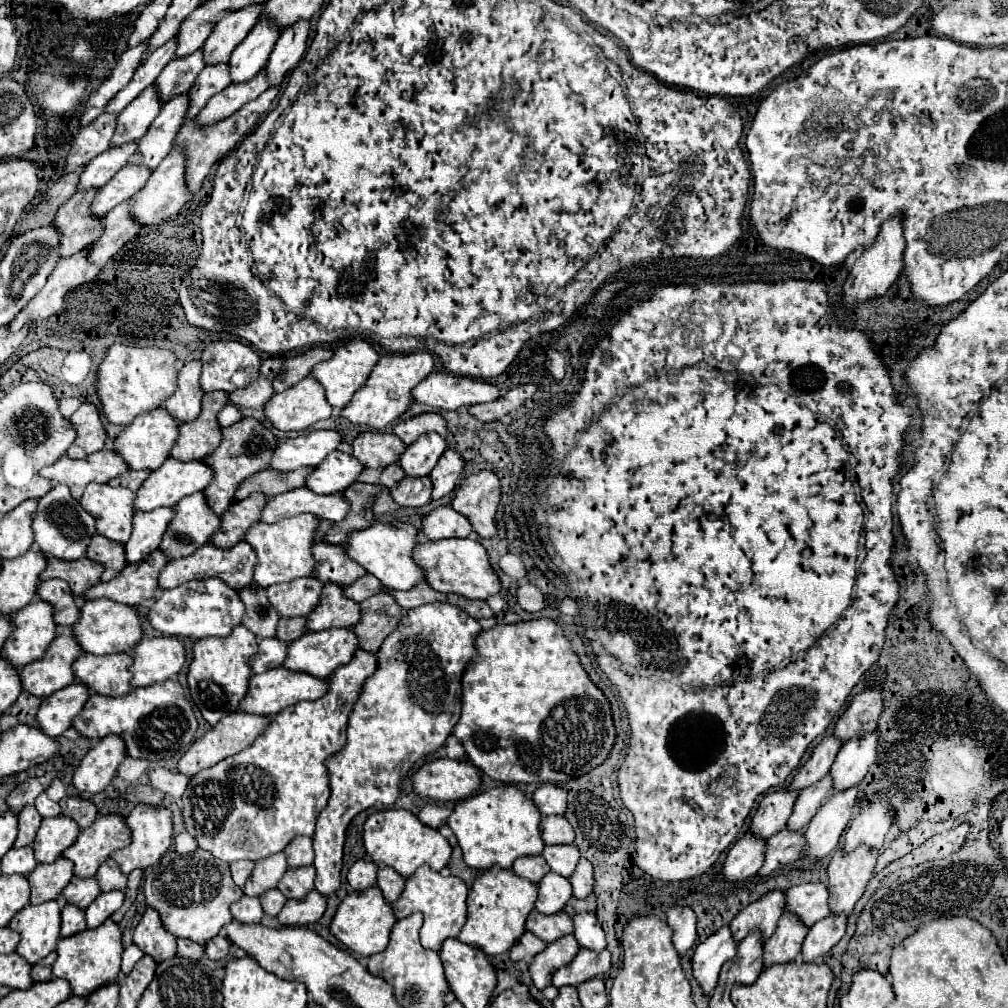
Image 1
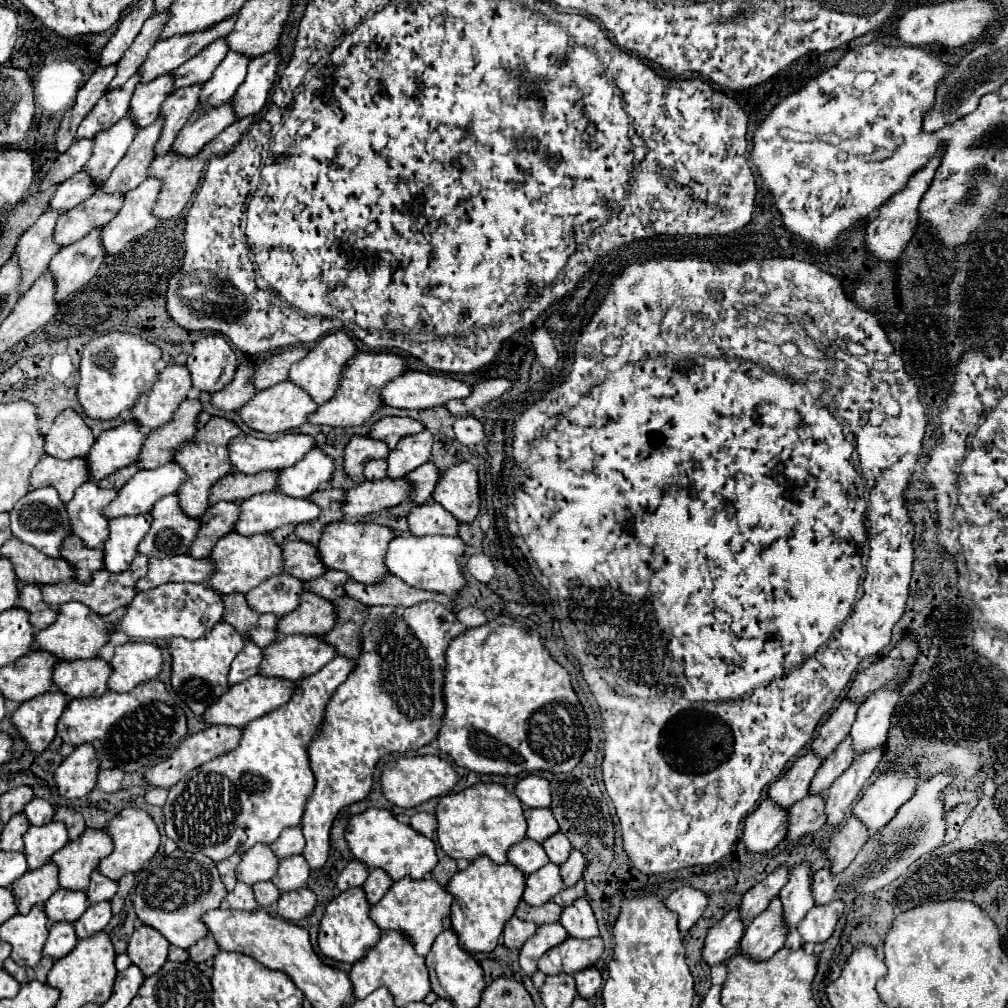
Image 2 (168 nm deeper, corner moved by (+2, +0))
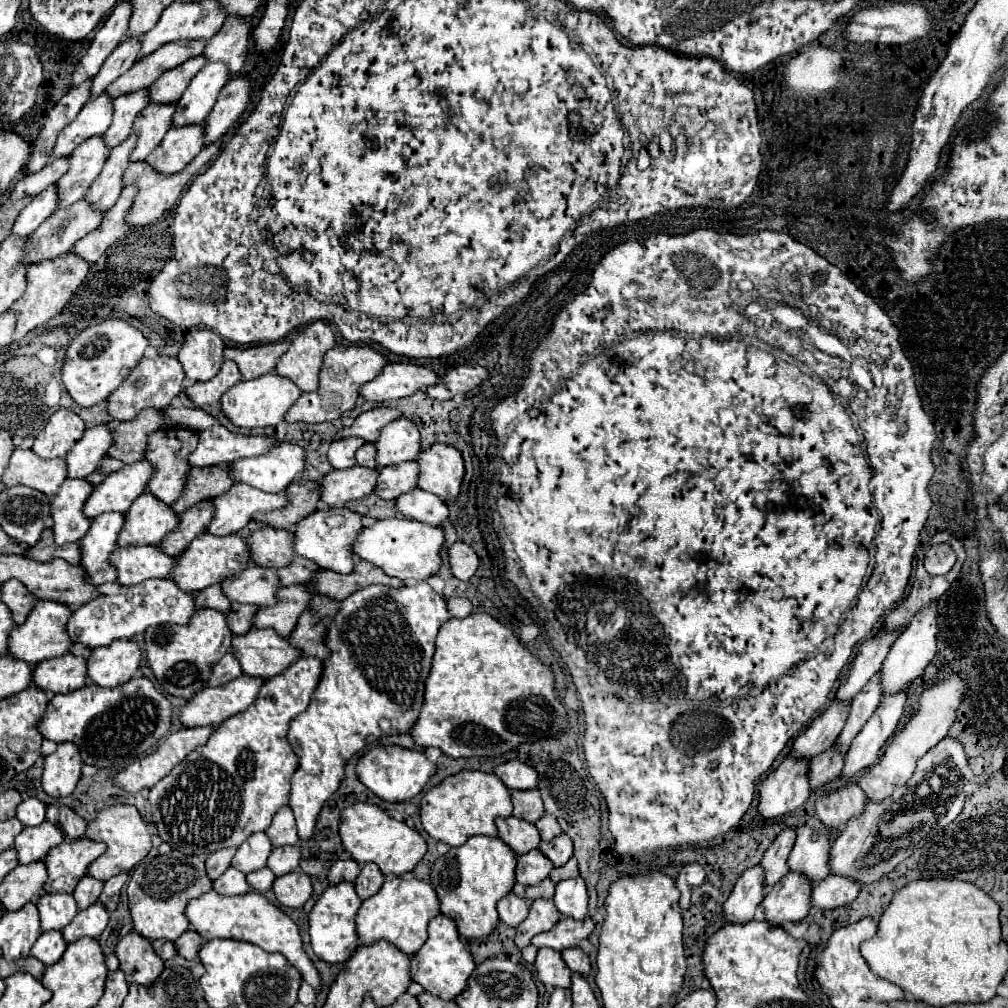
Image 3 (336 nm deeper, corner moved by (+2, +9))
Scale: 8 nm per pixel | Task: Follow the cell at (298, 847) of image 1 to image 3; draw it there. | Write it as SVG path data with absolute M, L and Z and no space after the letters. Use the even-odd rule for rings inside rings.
M282 807L274 817L272 817L272 825L268 827L266 835L270 837L274 847L284 847L284 845L296 845L298 839L298 831L296 831L296 821L294 821L294 813L290 807Z

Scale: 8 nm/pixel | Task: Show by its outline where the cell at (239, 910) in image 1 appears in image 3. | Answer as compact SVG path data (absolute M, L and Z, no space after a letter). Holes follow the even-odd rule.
M228 867L216 881L214 881L214 891L222 895L244 895L250 891L246 883L246 875L234 867Z

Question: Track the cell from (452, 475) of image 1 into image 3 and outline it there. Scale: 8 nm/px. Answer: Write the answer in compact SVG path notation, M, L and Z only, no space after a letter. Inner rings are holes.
M406 461L406 463L396 463L392 467L378 467L378 481L376 481L376 491L380 499L396 499L398 495L416 489L416 479L418 479L418 463L416 461Z

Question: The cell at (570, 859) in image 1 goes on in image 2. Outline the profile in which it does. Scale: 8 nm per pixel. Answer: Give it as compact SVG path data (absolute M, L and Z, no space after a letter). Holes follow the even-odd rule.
M562 832L552 834L548 840L544 840L542 848L546 850L548 858L552 864L564 864L564 860L568 860L568 852L572 852L572 844L568 842L568 838Z

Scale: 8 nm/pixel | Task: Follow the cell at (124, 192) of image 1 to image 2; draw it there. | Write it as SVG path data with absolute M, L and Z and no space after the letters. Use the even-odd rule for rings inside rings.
M98 188L84 204L78 204L76 208L60 216L54 230L56 242L60 246L68 246L84 238L90 230L98 226L106 226L118 214L118 210L122 208L122 202L124 202L122 192L116 192L116 196L108 196Z

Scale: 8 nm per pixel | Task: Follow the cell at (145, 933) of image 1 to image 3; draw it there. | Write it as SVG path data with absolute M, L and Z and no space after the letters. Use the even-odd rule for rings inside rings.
M136 931L128 933L114 949L120 971L124 971L126 981L132 985L152 985L158 975L164 971L164 961L154 953L148 939L138 935Z

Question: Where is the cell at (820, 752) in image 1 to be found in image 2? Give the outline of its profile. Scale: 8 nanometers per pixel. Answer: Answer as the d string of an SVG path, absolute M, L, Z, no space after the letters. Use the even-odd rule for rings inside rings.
M844 698L840 706L832 712L832 716L818 730L818 736L814 738L810 752L816 754L820 760L826 760L836 750L836 746L848 736L850 726L856 718L856 710L858 706L848 698Z

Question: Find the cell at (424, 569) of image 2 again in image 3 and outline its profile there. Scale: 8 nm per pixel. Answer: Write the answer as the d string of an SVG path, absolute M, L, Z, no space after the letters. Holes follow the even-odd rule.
M378 519L376 523L362 527L360 535L352 543L352 553L362 561L380 567L386 575L410 583L410 581L424 581L430 575L438 573L442 541L444 541L442 527L424 525L412 519Z

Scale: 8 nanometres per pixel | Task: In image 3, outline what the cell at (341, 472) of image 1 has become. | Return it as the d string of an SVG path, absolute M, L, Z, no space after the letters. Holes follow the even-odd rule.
M278 443L264 455L240 459L228 465L234 481L258 487L266 493L282 493L302 475L304 467L304 451L296 443Z

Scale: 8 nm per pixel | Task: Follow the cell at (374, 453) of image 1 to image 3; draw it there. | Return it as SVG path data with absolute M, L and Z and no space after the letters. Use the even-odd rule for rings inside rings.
M348 437L348 439L334 441L330 445L326 457L334 469L348 469L348 467L356 465L354 453L360 445L364 445L364 439L360 439L360 437Z

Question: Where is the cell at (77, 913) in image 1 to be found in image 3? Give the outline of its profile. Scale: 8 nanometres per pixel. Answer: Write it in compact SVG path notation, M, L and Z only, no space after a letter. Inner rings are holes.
M46 931L38 937L30 955L36 957L38 961L42 961L46 967L50 967L56 961L60 961L64 951L66 951L66 941L64 941L62 933L60 931Z

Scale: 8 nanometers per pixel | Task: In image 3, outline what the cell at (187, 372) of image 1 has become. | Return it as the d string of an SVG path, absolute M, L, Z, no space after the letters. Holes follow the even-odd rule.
M158 355L154 359L142 359L132 369L128 379L124 379L124 383L116 391L112 391L112 395L108 395L106 411L110 417L120 419L120 421L134 419L146 407L160 411L182 391L182 381L184 381L184 369L176 357Z

